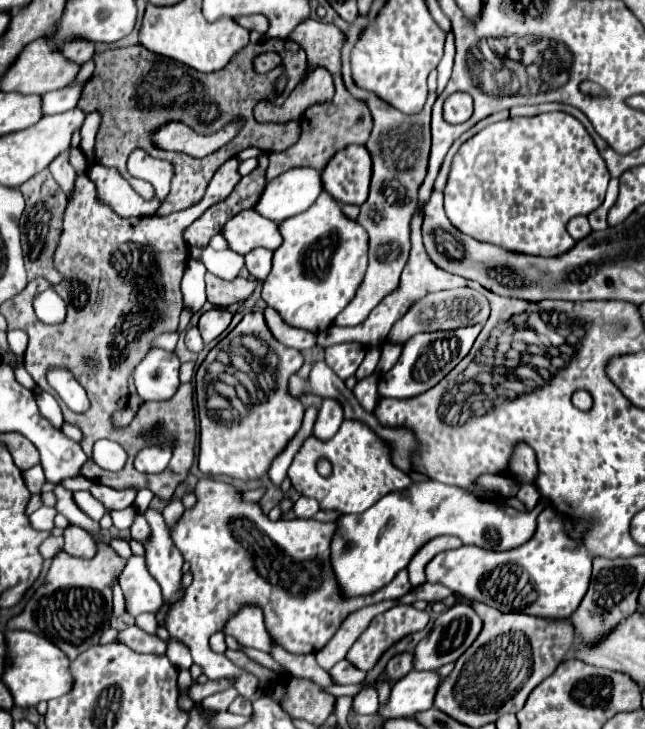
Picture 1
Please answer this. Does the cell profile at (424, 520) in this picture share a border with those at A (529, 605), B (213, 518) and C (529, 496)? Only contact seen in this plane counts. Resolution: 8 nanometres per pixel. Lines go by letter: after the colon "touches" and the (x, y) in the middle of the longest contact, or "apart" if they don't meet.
A: touches (512, 547)
B: touches (336, 577)
C: touches (535, 506)

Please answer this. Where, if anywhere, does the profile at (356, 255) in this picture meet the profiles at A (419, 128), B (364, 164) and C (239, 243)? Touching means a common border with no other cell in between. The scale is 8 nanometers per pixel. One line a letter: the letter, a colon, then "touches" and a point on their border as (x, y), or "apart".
A: touches (366, 266)
B: touches (332, 197)
C: touches (281, 237)

